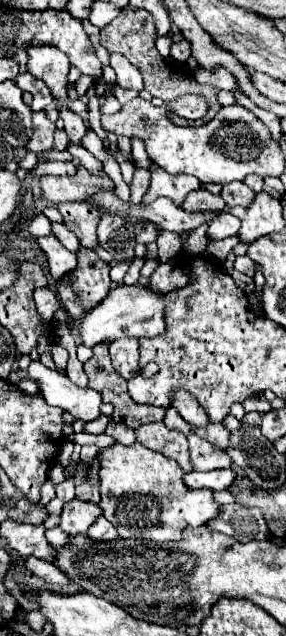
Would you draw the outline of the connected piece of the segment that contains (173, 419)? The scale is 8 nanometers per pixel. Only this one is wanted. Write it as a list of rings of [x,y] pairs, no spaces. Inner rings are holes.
[[[169,406],[167,408],[167,412],[165,412],[165,420],[163,420],[169,428],[173,428],[173,430],[179,430],[179,432],[183,432],[183,434],[189,434],[189,430],[191,430],[191,426],[187,426],[187,424],[183,424],[181,422],[181,418],[179,418],[179,412],[175,412],[175,408],[173,406]]]

